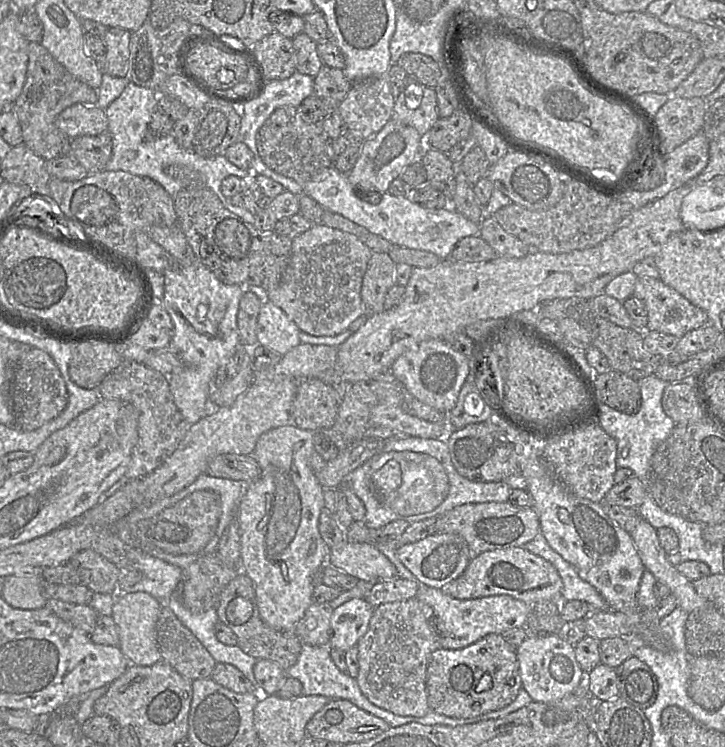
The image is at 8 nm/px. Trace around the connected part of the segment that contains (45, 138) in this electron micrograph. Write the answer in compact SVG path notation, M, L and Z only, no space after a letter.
M31 42L28 54L26 81L11 107L22 128L23 144L45 160L69 155L71 138L56 126L56 119L72 105L97 105L98 90L74 77L41 43Z

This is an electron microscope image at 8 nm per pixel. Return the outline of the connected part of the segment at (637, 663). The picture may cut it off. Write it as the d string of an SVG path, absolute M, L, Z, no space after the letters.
M631 656L615 670L620 698L640 710L645 710L655 702L657 680L644 662Z

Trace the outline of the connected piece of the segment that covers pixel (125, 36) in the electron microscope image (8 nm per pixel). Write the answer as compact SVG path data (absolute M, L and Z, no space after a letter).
M109 28L104 41L107 53L102 72L113 77L128 77L130 67L131 32L123 28Z

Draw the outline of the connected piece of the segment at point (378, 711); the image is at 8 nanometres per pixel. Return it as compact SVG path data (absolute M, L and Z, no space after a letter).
M302 644L301 651L297 662L291 666L287 671L286 675L288 677L295 678L299 680L303 686L302 695L321 695L326 696L330 699L345 699L352 702L354 705L360 709L384 720L389 724L390 727L398 727L412 722L419 723L422 725L447 725L447 726L461 726L470 725L478 722L485 721L485 714L474 718L467 719L456 719L438 714L433 711L429 711L423 717L413 717L413 716L398 716L387 710L379 708L378 706L372 704L362 693L357 683L357 680L351 677L348 672L341 672L337 666L334 664L330 657L328 646L311 646L308 644Z

